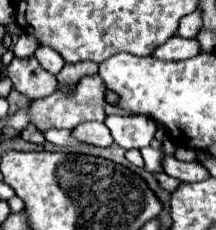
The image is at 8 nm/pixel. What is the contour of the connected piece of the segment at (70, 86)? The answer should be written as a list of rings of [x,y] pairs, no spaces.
[[[92,61],[78,62],[75,64],[66,63],[64,68],[56,74],[58,80],[58,88],[64,94],[70,94],[76,86],[76,82],[84,76],[94,75],[98,72],[99,65]]]

